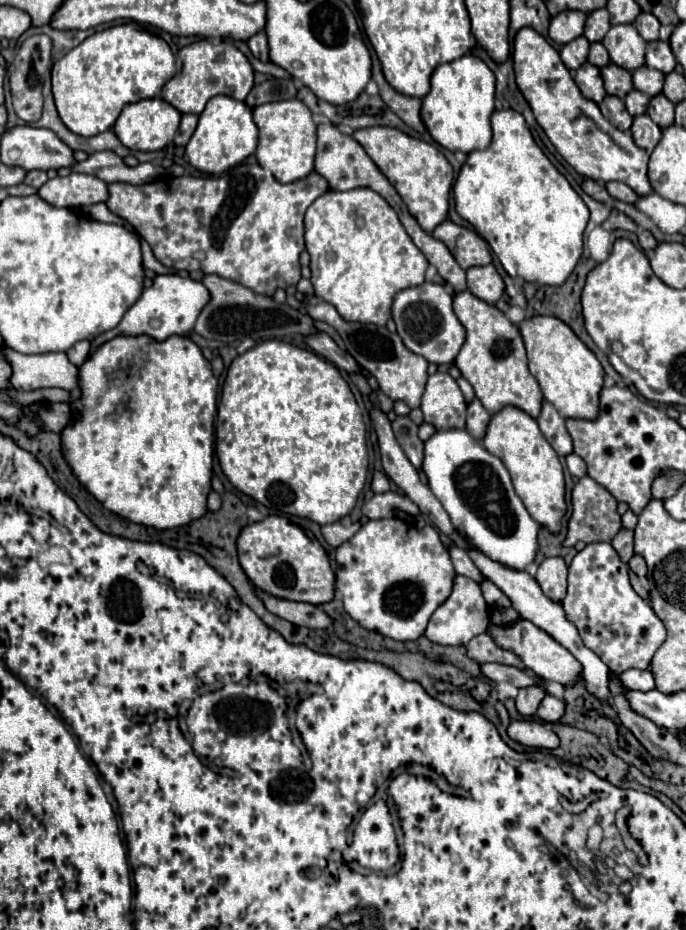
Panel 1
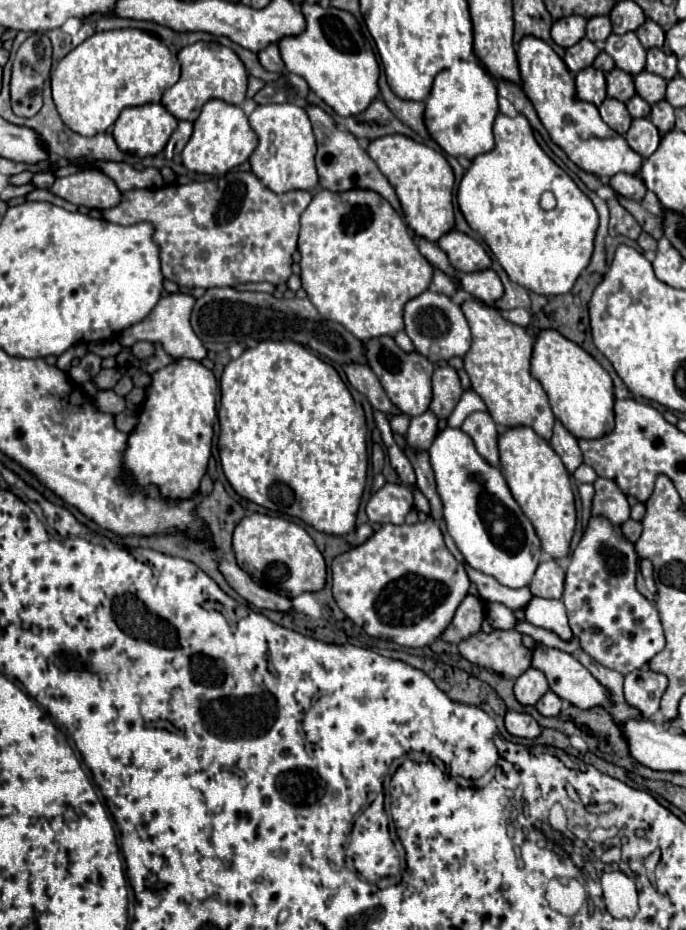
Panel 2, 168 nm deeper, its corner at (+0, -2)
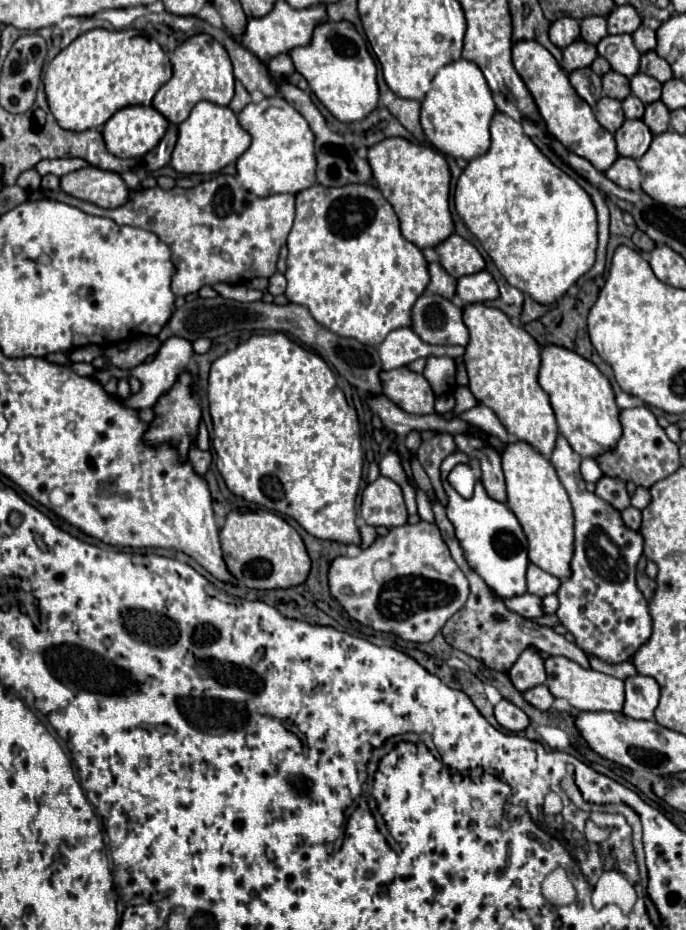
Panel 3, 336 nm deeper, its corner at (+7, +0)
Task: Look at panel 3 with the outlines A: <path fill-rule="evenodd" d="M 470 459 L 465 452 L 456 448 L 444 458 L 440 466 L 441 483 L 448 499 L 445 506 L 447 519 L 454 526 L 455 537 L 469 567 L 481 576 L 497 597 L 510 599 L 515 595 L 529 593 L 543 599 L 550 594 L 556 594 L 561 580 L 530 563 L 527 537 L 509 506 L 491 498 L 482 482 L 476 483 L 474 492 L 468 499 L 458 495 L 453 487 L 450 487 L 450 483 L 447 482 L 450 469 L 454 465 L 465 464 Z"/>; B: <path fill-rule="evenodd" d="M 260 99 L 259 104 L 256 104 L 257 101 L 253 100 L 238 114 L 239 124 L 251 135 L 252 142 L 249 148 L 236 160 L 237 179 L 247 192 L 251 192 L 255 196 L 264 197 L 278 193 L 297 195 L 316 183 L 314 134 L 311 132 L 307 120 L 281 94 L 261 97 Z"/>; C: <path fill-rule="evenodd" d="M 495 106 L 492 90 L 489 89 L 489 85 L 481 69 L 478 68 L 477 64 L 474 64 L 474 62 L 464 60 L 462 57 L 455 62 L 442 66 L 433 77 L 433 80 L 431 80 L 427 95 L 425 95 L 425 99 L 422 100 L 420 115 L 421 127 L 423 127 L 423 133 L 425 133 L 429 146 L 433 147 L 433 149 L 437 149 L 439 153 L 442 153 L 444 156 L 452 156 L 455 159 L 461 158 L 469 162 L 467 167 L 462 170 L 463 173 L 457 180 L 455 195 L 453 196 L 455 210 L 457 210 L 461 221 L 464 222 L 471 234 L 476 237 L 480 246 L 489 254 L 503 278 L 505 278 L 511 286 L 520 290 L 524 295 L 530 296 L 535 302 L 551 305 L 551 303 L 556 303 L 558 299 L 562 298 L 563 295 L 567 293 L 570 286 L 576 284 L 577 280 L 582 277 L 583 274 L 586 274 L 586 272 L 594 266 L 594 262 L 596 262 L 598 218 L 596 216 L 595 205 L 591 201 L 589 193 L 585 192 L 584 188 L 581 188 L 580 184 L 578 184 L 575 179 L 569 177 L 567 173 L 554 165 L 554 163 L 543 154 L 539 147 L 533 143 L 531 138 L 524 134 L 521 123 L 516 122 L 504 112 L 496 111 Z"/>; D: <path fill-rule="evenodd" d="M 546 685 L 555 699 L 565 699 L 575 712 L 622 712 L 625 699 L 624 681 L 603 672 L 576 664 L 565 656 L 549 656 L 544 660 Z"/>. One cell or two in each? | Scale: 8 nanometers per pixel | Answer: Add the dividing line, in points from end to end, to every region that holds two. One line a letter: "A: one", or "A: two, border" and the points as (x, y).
A: two, border (529, 562), (525, 570), (527, 592)
B: one
C: two, border (496, 111), (489, 122), (489, 147), (482, 154), (476, 155), (468, 161)
D: one

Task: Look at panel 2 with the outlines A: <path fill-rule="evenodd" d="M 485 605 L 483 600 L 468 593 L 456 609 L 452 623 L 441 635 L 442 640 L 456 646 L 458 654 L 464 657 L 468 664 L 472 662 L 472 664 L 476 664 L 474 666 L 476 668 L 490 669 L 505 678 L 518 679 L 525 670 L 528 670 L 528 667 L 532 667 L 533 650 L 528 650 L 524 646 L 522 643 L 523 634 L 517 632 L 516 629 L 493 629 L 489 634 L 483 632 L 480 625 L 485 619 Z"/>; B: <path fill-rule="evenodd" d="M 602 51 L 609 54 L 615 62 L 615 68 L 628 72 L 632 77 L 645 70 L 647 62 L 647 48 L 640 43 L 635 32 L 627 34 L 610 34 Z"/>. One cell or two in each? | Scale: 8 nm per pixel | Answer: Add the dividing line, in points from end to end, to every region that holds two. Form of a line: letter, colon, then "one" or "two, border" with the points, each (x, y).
A: two, border (481, 629), (462, 638), (455, 645)
B: one

